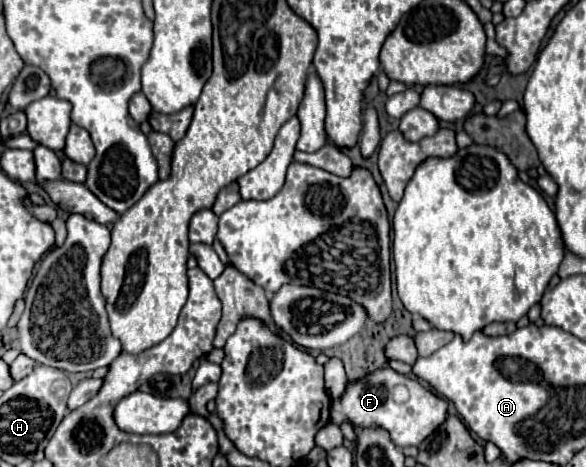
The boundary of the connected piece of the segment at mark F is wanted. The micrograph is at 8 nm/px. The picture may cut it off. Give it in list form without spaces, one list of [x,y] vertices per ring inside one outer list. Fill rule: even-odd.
[[[388,366],[382,370],[376,370],[374,374],[368,374],[366,378],[358,380],[356,384],[350,384],[346,388],[346,392],[332,402],[332,408],[330,408],[330,420],[334,424],[340,424],[346,420],[346,422],[352,422],[362,428],[372,426],[372,424],[382,426],[390,432],[390,438],[398,448],[418,446],[438,426],[442,426],[446,416],[448,416],[446,400],[442,400],[436,394],[432,394],[430,390],[422,388],[422,384],[418,380],[402,376]],[[398,388],[406,390],[406,400],[400,400],[400,402],[396,400],[394,392],[398,392]]]

